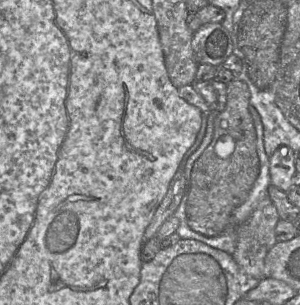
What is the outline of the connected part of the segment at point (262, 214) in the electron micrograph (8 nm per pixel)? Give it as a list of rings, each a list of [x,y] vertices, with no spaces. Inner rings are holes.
[[[266,197],[249,218],[236,227],[237,244],[232,256],[245,273],[259,280],[265,277],[265,257],[277,242],[275,229],[279,220],[274,203],[270,197]]]

